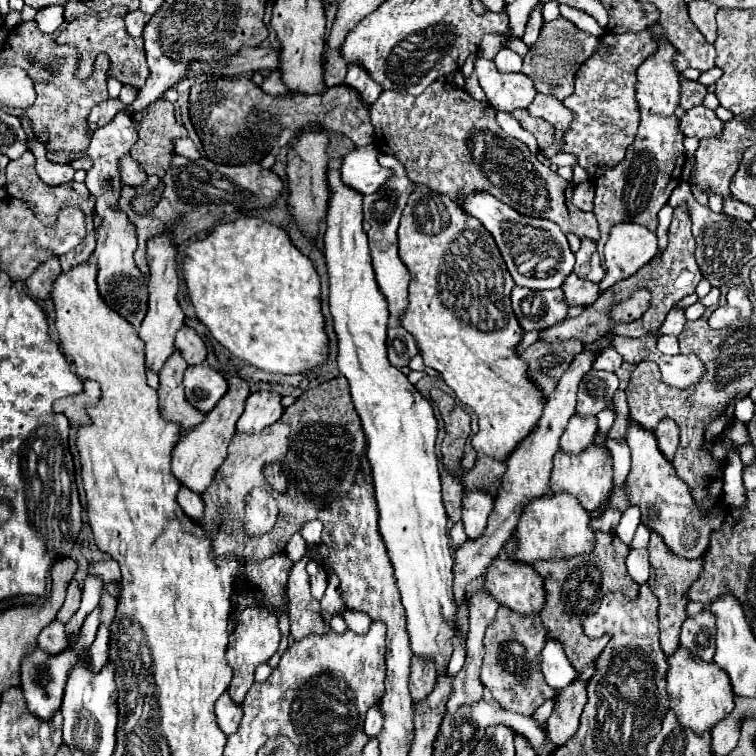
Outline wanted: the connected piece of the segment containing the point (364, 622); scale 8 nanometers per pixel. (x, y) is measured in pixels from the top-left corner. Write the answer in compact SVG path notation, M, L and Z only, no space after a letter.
M358 610L344 612L344 620L346 620L348 628L354 630L356 634L364 634L364 632L368 632L368 628L370 628L370 624L372 624L370 616L366 616L364 612L358 612Z

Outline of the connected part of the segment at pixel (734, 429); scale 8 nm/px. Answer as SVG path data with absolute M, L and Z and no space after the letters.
M734 420L734 422L730 424L730 428L726 430L726 436L728 436L730 440L734 440L736 444L748 442L748 430L746 430L746 426L744 426L740 420Z

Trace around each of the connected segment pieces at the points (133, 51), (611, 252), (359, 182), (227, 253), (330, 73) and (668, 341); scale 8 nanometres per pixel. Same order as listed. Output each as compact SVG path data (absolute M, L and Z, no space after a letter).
M86 14L86 16L78 16L76 20L72 20L56 38L56 44L72 44L78 52L78 62L76 62L76 78L84 80L86 76L92 74L94 68L94 60L100 52L106 52L110 56L110 64L112 64L112 76L116 76L122 84L130 84L134 88L142 88L146 78L150 76L148 64L146 64L146 54L144 54L144 42L142 40L134 40L126 28L124 28L124 20L122 18L108 18L108 20L98 20L98 16Z
M622 222L610 230L610 238L604 246L606 276L600 288L606 290L612 284L630 278L644 264L648 264L658 252L658 238L640 224Z
M368 144L362 148L354 148L342 160L342 176L344 184L356 188L362 194L374 194L380 186L384 186L394 172L390 168L380 166L378 150Z
M238 218L238 220L232 220L232 222L226 222L226 224L220 224L218 228L214 228L204 240L198 240L194 244L190 244L186 248L186 258L184 258L184 278L186 278L186 286L190 290L190 300L196 308L196 316L202 324L208 326L210 334L224 346L228 348L234 356L254 364L256 368L264 370L264 372L272 372L272 374L302 374L302 372L310 372L322 364L326 364L328 360L328 354L330 354L330 340L328 340L328 334L326 334L326 320L324 320L324 314L322 314L322 304L320 304L320 278L314 270L314 264L308 256L304 256L294 244L292 240L288 238L288 234L270 224L270 222L264 222L260 218Z
M330 52L326 56L326 64L324 64L324 82L326 82L326 86L344 84L346 72L348 72L348 62L344 60L342 52Z
M660 336L658 338L658 350L662 354L678 354L678 338L674 338L674 336Z

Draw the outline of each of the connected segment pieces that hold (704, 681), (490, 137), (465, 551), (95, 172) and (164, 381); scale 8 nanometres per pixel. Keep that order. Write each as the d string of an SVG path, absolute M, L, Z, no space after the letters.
M684 648L676 650L676 654L668 660L668 666L670 668L666 674L666 690L670 694L670 708L674 710L676 718L692 728L698 736L712 732L714 726L734 710L734 690L728 674L716 664L706 664L698 660Z
M434 82L420 96L384 90L380 98L372 104L370 118L374 124L374 146L380 148L380 152L390 152L394 158L398 158L412 182L442 192L454 202L462 188L486 190L526 216L542 216L546 220L554 220L564 234L574 232L578 238L600 238L594 212L582 212L572 204L572 186L550 166L536 160L536 156L524 142L508 136L498 126L494 118L494 108L488 102L476 102L464 88Z
M610 338L608 340L598 340L590 346L584 348L584 352L578 356L578 360L574 360L574 364L570 364L570 368L566 370L566 374L560 378L556 390L546 398L546 406L544 406L544 412L536 424L536 428L514 448L514 452L508 456L506 464L508 464L508 470L506 474L502 476L502 484L498 488L498 494L496 494L496 500L494 500L494 510L490 514L490 520L488 520L488 528L486 532L476 538L476 540L466 540L454 554L454 604L460 606L464 600L466 600L466 586L480 578L486 570L486 566L500 554L502 550L502 544L512 536L512 532L516 530L516 524L522 516L522 510L526 508L526 504L542 494L548 492L548 482L550 482L550 472L552 472L552 456L560 450L558 442L560 442L560 436L562 432L566 430L566 424L568 420L574 416L574 410L576 410L576 392L578 392L578 384L582 380L582 376L592 368L592 360L594 360L594 354L608 346L610 344Z
M118 112L106 126L94 132L92 142L84 152L68 154L67 152L47 151L47 156L50 161L59 164L69 164L82 156L90 156L94 160L94 168L88 172L84 184L96 196L96 214L102 220L96 232L96 250L94 250L94 258L98 264L98 292L114 312L126 318L134 328L140 328L146 316L146 310L148 310L148 278L138 270L134 262L134 252L138 248L136 226L118 208L118 200L122 194L120 160L128 156L136 140L138 140L138 132L134 128L132 116L126 112Z
M174 350L172 356L162 366L162 370L158 372L160 376L160 388L158 388L160 414L170 422L178 422L182 430L190 430L192 426L200 424L204 418L204 414L192 408L184 398L182 376L186 368L188 364L182 358L182 352Z

